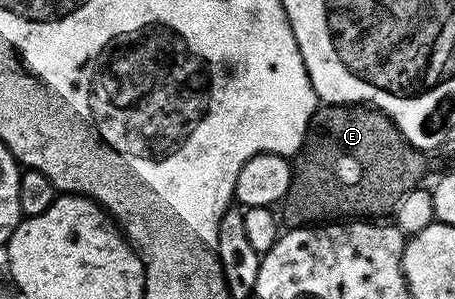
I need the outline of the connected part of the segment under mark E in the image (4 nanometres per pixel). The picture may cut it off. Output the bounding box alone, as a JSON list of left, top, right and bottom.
[281,104,428,227]

